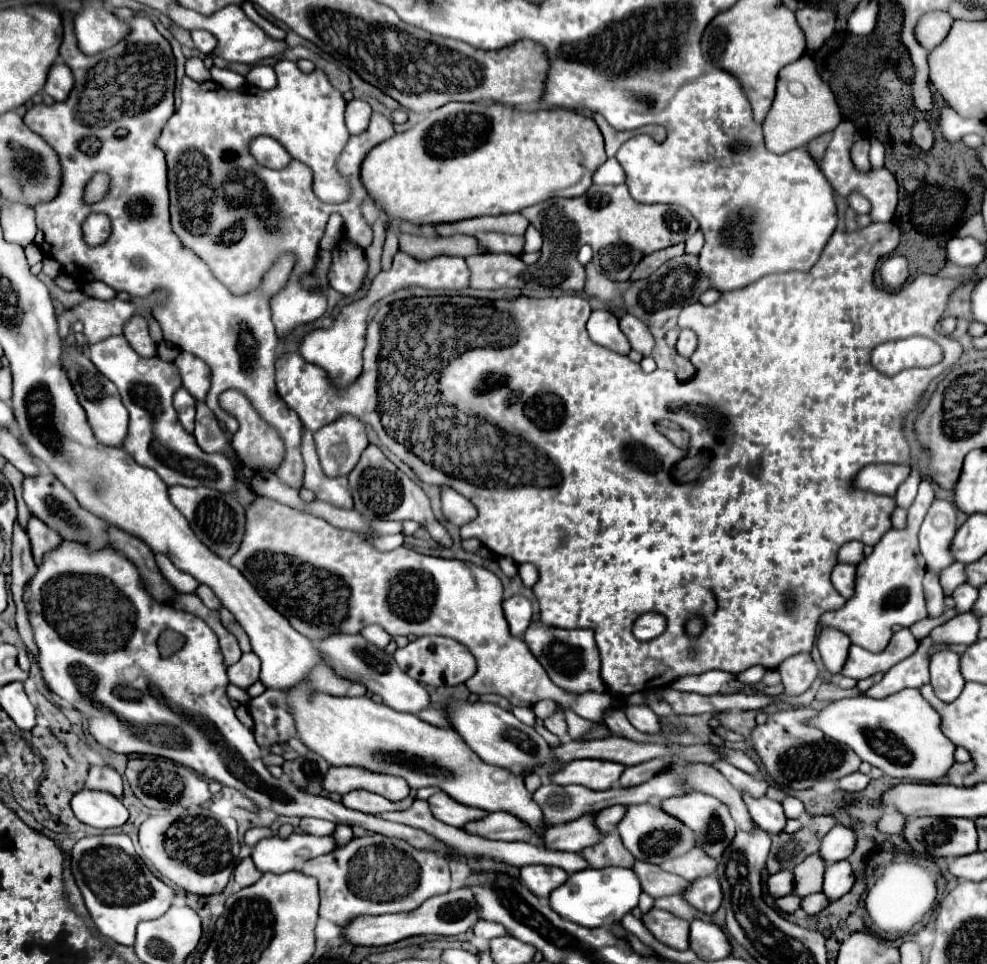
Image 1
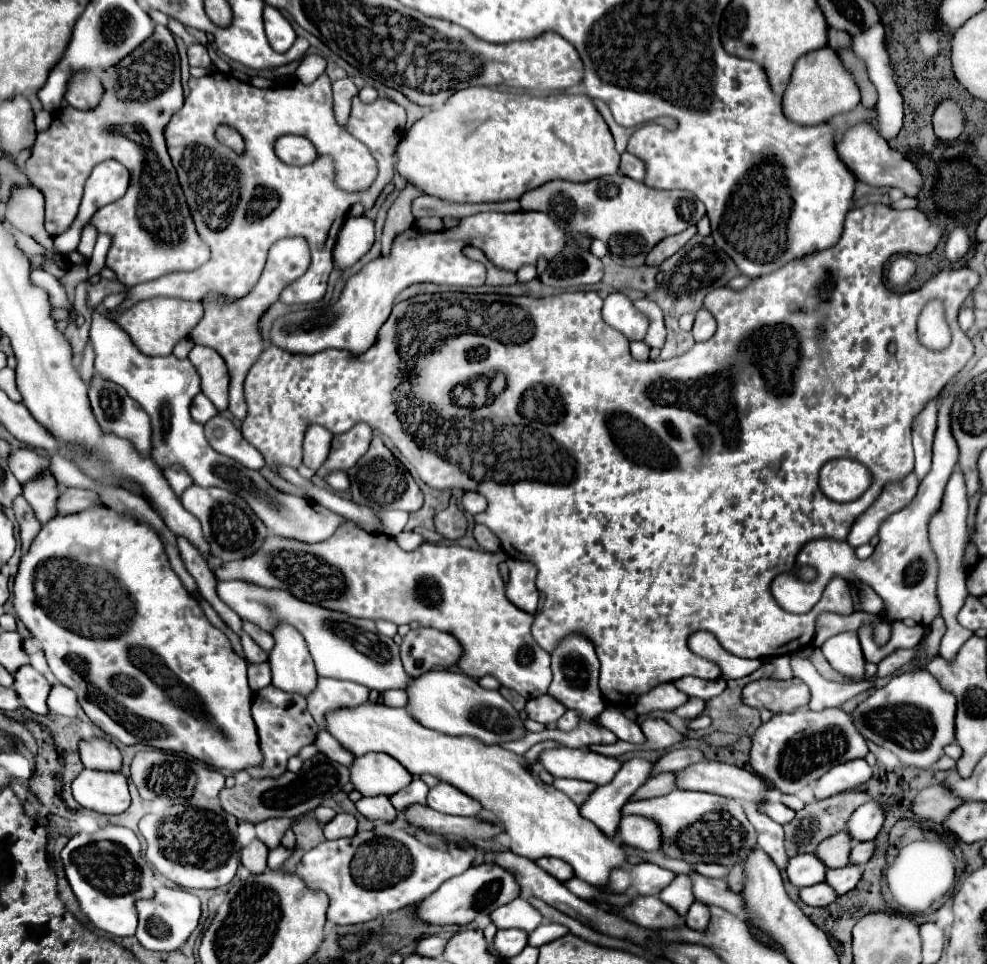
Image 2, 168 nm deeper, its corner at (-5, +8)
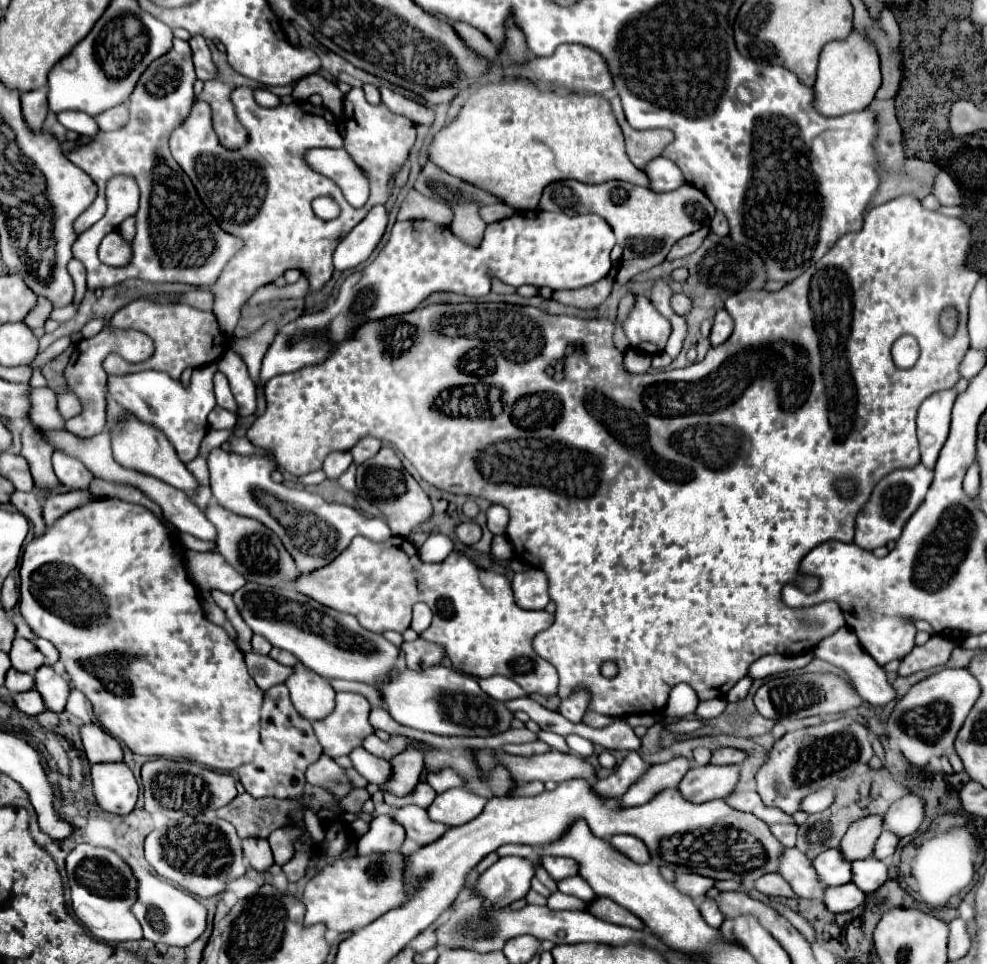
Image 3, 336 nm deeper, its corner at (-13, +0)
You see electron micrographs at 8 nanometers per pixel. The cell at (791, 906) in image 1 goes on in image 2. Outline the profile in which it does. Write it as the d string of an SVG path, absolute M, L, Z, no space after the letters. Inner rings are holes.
M819 883L819 885L811 885L811 887L803 887L799 889L799 897L803 903L813 905L813 907L825 907L831 901L837 899L837 895L833 893L833 889L827 883Z

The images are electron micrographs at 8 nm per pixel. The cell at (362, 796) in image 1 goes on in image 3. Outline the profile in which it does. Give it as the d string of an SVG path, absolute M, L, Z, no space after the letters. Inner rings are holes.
M377 815L371 821L371 827L357 841L357 855L373 853L395 853L405 841L405 829L391 821L391 815Z

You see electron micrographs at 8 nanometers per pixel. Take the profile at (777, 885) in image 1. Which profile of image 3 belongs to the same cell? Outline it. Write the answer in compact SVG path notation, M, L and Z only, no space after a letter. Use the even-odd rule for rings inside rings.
M839 849L823 851L813 861L813 867L817 869L817 873L825 885L843 885L843 883L849 883L853 877L851 861L847 861Z

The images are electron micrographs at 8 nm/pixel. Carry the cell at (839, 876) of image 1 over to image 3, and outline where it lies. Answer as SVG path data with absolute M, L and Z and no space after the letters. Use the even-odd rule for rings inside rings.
M883 831L881 837L879 837L879 841L877 841L877 845L875 845L873 857L885 861L887 857L891 857L891 855L895 853L899 841L901 841L901 837L895 837L895 833L891 833L891 831Z

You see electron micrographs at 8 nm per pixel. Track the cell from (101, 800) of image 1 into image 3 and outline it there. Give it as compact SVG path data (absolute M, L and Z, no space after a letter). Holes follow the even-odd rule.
M125 761L93 765L91 779L101 809L115 815L127 815L133 811L139 787Z

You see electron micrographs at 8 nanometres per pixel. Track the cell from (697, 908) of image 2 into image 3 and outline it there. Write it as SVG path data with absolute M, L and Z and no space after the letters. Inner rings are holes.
M705 897L705 899L701 901L699 911L701 911L703 919L705 919L711 927L719 927L719 925L725 921L725 917L723 917L723 913L719 911L715 899L711 899L711 897Z

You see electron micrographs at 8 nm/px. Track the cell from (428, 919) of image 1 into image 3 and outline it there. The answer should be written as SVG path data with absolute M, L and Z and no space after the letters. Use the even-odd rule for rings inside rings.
M501 857L477 881L477 893L487 897L487 909L509 907L531 889L535 865L523 857Z

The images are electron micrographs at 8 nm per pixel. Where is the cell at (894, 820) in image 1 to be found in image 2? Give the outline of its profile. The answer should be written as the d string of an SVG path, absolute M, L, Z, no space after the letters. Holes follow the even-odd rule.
M933 785L917 793L911 805L911 813L917 821L933 821L941 823L947 813L961 805L961 799L951 795L943 785Z

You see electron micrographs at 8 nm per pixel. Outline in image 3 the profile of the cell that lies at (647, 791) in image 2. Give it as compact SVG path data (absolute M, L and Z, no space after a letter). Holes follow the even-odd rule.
M707 765L693 767L683 777L679 789L693 803L725 799L735 791L739 781L739 765Z

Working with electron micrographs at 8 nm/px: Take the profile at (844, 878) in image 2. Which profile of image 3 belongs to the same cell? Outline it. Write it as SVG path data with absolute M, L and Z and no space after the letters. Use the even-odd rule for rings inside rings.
M867 857L853 863L853 883L865 893L873 893L875 889L879 889L887 881L887 877L889 867L875 857Z

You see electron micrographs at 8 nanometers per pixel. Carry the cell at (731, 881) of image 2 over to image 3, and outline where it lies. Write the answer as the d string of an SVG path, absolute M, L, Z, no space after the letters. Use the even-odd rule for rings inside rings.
M767 873L763 877L759 877L755 881L757 891L761 891L767 897L797 897L791 889L791 885L787 885L787 881L783 881L783 877L779 877L779 873Z

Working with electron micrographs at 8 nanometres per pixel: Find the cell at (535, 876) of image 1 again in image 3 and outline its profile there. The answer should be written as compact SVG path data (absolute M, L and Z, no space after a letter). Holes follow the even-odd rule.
M541 857L539 861L555 881L579 873L579 865L575 865L575 861L571 861L571 857Z

